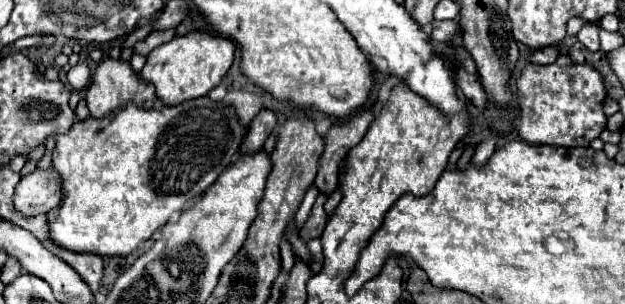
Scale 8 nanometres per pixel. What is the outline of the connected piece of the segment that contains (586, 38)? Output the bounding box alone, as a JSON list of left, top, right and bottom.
[577,24,599,52]

